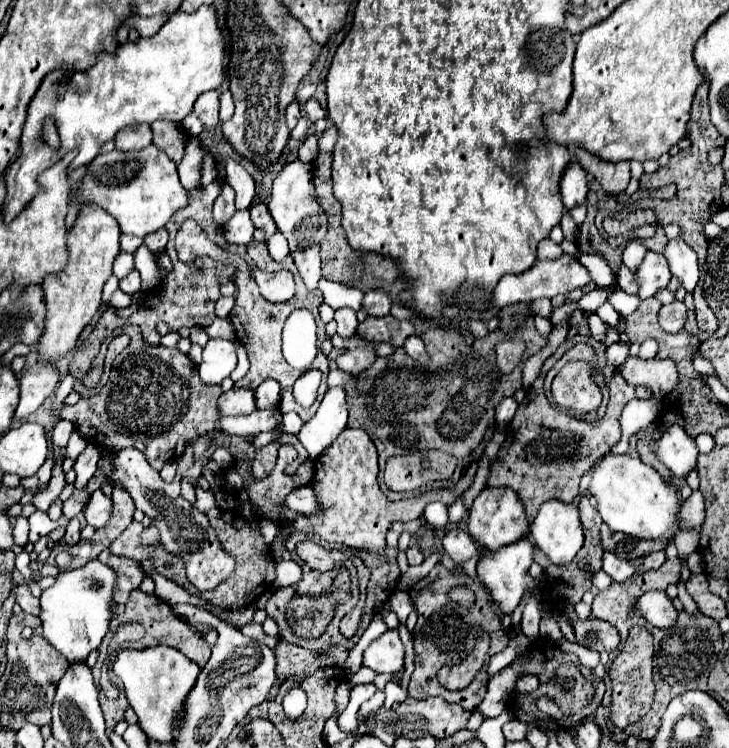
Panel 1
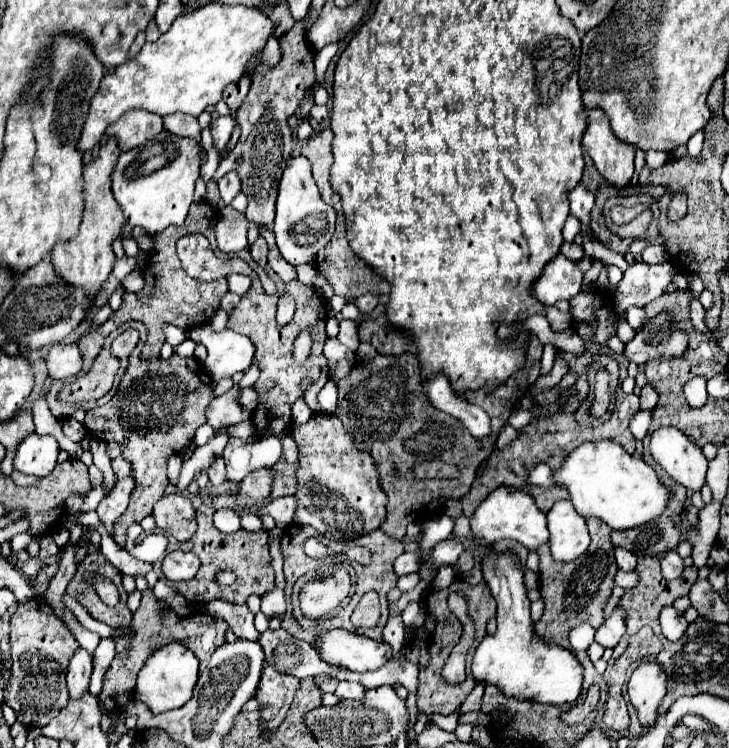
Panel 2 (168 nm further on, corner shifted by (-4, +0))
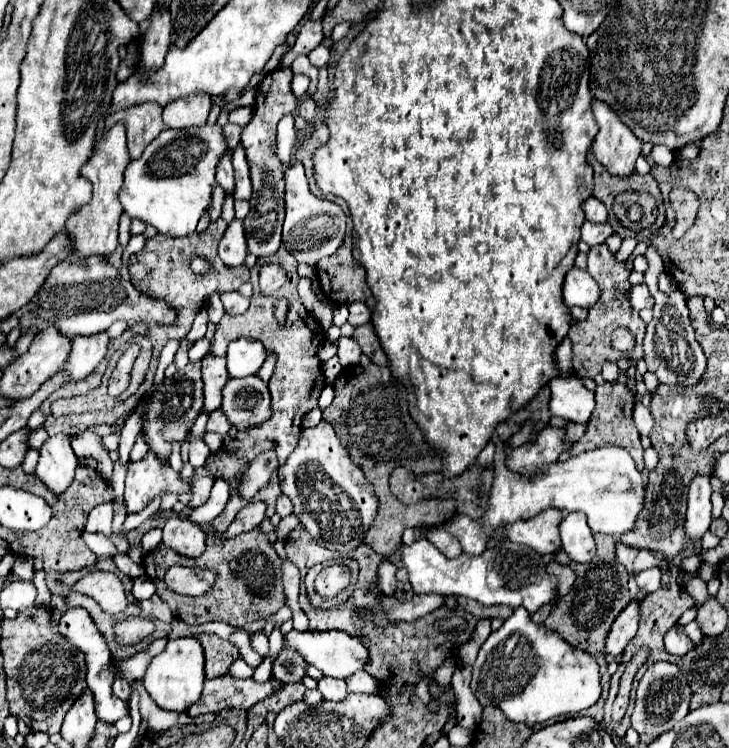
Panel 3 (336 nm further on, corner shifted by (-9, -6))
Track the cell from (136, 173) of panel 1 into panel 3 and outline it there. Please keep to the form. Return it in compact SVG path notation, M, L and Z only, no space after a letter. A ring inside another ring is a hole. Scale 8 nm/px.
M204 123L196 129L162 129L142 157L126 167L124 185L120 189L124 211L130 217L154 225L162 235L192 235L202 213L210 207L216 187L216 165L226 151L226 137L218 123Z

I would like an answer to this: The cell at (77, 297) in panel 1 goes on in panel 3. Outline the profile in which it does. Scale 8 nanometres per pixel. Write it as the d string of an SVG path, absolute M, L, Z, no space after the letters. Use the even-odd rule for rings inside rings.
M116 123L114 127L106 129L102 137L94 143L94 151L82 167L82 175L92 183L92 201L88 205L82 205L72 217L68 219L66 231L70 233L74 253L78 257L88 255L102 255L108 257L118 247L118 219L122 213L122 205L118 201L118 191L122 187L124 169L130 163L130 155L126 149L126 137L124 137L124 125Z

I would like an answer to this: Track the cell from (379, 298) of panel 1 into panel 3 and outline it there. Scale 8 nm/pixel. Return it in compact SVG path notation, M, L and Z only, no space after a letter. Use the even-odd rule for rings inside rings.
M352 303L352 305L348 305L348 309L350 309L348 323L350 323L352 327L358 327L358 325L364 325L364 323L370 323L372 311L366 307L366 303Z

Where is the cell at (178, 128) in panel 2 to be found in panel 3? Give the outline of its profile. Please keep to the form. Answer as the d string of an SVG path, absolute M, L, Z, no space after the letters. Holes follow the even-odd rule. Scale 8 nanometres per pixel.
M196 93L196 97L184 97L184 101L174 101L164 107L164 125L172 129L204 125L210 111L210 97Z

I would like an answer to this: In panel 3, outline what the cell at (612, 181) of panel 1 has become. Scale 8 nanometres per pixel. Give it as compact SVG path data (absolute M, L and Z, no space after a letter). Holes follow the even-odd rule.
M594 99L592 113L600 127L592 143L596 159L606 167L608 173L616 177L630 177L640 155L642 141L620 121L620 117L604 101Z

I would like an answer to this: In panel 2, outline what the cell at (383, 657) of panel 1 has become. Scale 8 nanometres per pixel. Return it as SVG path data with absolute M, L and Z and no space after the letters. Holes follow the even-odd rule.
M331 629L321 633L317 651L327 663L343 665L359 673L375 671L391 659L391 647L387 643L343 629Z

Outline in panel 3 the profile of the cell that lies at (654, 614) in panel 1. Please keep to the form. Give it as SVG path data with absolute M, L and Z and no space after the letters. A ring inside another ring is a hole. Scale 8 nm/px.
M674 625L674 629L668 631L668 635L664 637L664 643L666 643L668 653L672 653L672 655L686 655L694 647L690 637L684 633L684 627L680 627L680 625Z

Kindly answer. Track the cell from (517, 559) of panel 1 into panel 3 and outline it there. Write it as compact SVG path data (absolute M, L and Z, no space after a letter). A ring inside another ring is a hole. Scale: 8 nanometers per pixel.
M518 607L514 615L508 617L498 631L492 631L490 637L480 647L478 657L474 661L470 689L482 707L496 705L510 721L526 723L530 727L540 725L558 715L580 713L592 707L602 693L596 659L582 649L574 649L556 631L550 631L544 625L536 625L530 619L528 611L522 607ZM512 635L518 635L522 639L514 649L506 647L506 641ZM528 643L532 647L532 657L534 657L532 661L538 665L538 677L530 677L528 683L522 687L522 691L514 691L516 685L514 675L522 673L524 671L522 665L528 663L526 657Z

